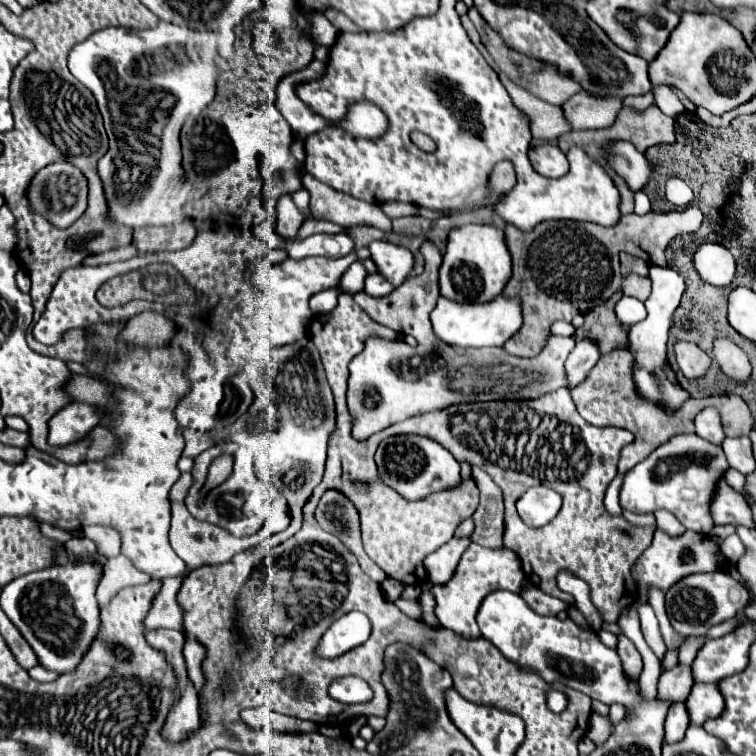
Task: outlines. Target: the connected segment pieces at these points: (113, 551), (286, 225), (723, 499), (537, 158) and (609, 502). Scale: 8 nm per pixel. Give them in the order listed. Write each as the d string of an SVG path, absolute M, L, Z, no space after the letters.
M92 525L88 529L84 529L84 537L92 539L98 547L98 555L110 559L116 557L120 553L120 537L114 529L104 529L98 525Z
M282 195L278 199L276 205L276 213L278 213L278 225L276 225L276 233L282 237L294 237L298 233L298 227L304 221L304 215L298 213L296 205L292 203L290 195Z
M720 477L716 483L716 491L712 493L710 499L710 513L716 525L730 523L730 525L754 527L746 499L726 483L726 477Z
M544 143L544 145L530 147L528 157L530 157L530 163L536 169L536 173L540 173L544 177L556 179L556 177L562 177L568 171L566 155L556 145Z
M616 475L616 477L612 479L612 483L610 483L608 491L606 491L606 497L604 497L604 507L606 507L606 511L608 511L610 515L614 515L614 517L620 517L620 515L622 515L622 509L620 509L620 505L618 505L620 477L622 477L622 475Z

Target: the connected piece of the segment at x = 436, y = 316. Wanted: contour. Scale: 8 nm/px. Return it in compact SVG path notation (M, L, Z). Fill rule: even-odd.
M444 297L438 299L436 309L430 313L434 335L446 345L458 347L502 347L522 325L520 301L496 297L496 301L484 305L460 305ZM480 331L480 335L478 335Z

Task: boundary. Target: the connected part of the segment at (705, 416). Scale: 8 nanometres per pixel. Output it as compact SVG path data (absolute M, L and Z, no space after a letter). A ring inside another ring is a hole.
M708 407L708 409L698 413L698 417L696 417L696 435L714 443L714 445L720 445L724 441L722 423L720 423L720 415L716 413L716 409Z

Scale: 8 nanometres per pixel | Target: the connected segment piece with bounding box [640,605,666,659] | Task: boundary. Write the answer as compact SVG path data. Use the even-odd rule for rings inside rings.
M642 605L640 607L640 623L642 623L642 633L644 633L646 643L656 653L656 657L662 659L664 653L666 653L666 645L664 645L664 641L660 637L658 621L656 621L656 615L652 613L652 607L650 605Z

